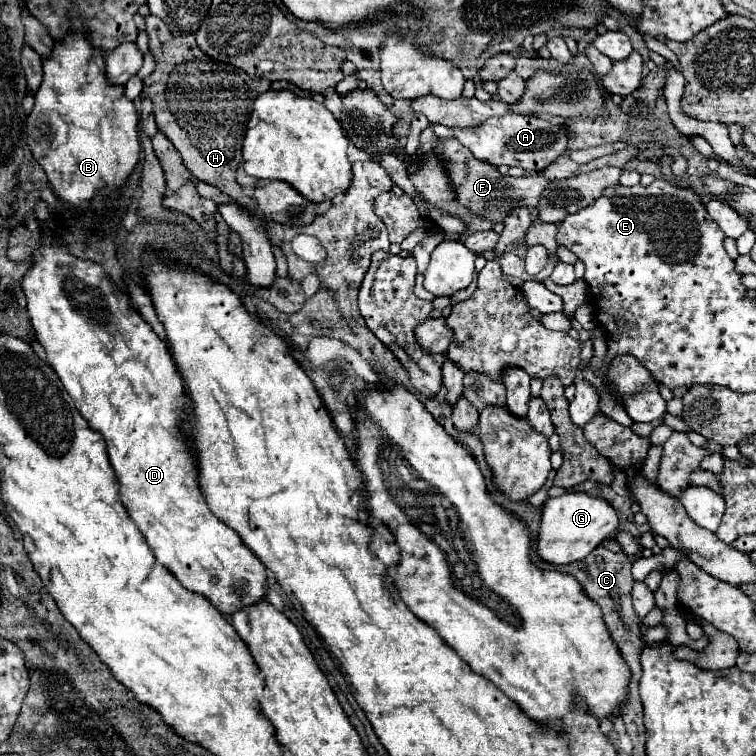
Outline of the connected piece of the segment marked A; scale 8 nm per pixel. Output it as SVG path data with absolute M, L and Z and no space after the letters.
M503 115L503 117L493 117L481 123L479 127L473 129L461 129L461 131L451 131L439 123L429 125L437 137L457 137L461 145L465 145L477 159L489 161L493 165L519 165L525 171L541 173L545 167L549 167L559 155L567 151L567 145L571 143L573 135L569 135L567 125L553 127L549 121L535 117L535 115Z

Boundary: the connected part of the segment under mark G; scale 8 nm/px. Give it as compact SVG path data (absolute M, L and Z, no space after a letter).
M585 491L565 493L561 497L549 497L543 505L537 553L543 561L563 565L587 557L605 539L613 539L619 533L619 517L607 499L593 497Z

